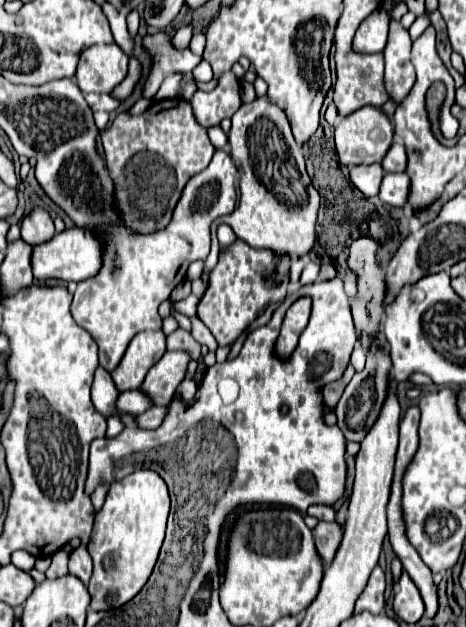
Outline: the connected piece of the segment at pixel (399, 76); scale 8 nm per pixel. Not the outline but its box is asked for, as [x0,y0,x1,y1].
[383,21,415,103]

